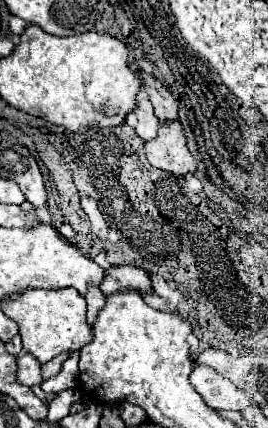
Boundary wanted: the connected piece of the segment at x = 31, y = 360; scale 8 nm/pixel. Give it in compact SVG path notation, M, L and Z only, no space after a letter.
M24 354L16 358L16 380L24 386L34 386L42 382L40 362L32 354Z

